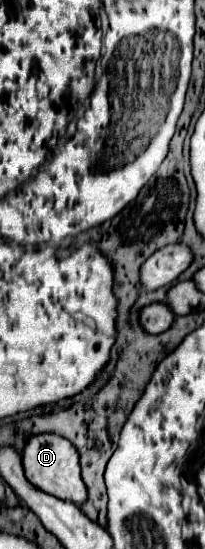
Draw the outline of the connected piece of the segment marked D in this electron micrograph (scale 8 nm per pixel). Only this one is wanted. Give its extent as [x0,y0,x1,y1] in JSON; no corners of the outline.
[22,433,86,505]

